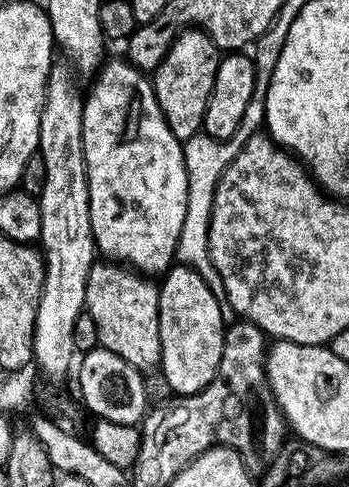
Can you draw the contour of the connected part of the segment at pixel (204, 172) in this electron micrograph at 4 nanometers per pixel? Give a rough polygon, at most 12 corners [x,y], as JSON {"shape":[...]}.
{"shape":[[183,143],[186,220],[175,261],[214,296],[226,284],[210,256],[210,216],[222,172],[239,145]]}

